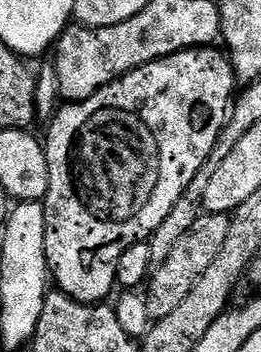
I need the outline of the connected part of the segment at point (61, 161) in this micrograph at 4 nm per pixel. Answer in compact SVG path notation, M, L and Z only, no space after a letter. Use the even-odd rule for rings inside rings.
M216 47L184 49L180 53L138 67L134 71L130 71L125 77L119 77L117 81L111 81L109 85L102 87L90 99L64 103L57 108L50 121L52 126L48 129L48 141L46 137L43 142L46 163L48 164L48 194L45 195L42 204L46 215L48 272L59 292L70 295L83 305L107 302L112 289L117 288L116 272L122 251L134 247L139 241L147 241L154 230L162 227L162 223L170 215L174 203L178 203L178 199L182 199L186 187L190 187L194 175L198 175L202 163L206 163L210 151L216 146L220 132L224 130L224 123L230 116L230 106L233 104L234 94L238 89L236 73L232 70L232 62L221 50L220 53Z

